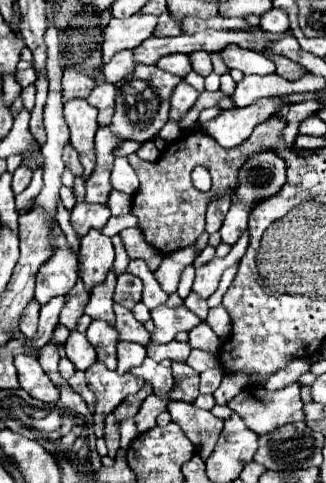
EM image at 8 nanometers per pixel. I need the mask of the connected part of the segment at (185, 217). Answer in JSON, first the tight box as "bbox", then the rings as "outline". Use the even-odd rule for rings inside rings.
{"bbox":[128,117,286,255],"outline":[[[270,117],[260,123],[242,145],[232,149],[218,145],[218,141],[214,141],[214,137],[210,137],[206,131],[188,133],[170,143],[154,163],[142,161],[138,155],[128,155],[130,165],[140,179],[140,189],[132,199],[132,213],[140,221],[138,227],[142,229],[144,239],[164,255],[182,247],[190,247],[205,231],[206,205],[210,195],[220,195],[236,187],[236,169],[240,169],[250,155],[264,149],[278,149],[278,137],[282,135],[284,127],[286,121]],[[196,165],[202,165],[212,173],[212,189],[208,193],[200,193],[192,185],[190,173]]]}

